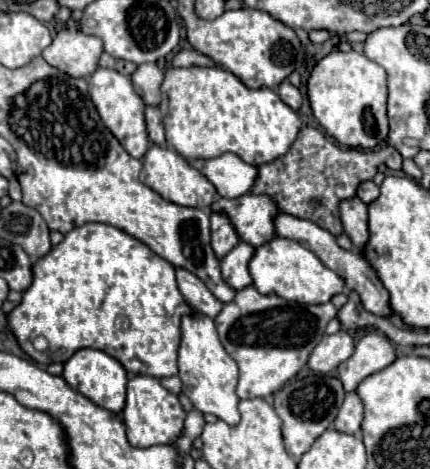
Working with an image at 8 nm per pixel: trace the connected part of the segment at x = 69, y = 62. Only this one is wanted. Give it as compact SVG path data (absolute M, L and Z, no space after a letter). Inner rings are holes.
M60 26L52 44L42 52L42 58L68 76L88 78L98 68L102 52L102 40L96 36Z

